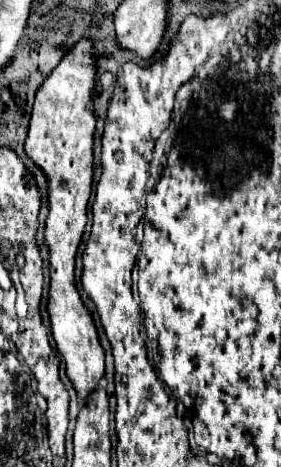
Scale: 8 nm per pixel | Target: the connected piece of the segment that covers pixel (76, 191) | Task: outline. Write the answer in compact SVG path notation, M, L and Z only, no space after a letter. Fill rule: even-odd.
M80 41L60 65L50 73L36 93L30 127L26 137L26 155L42 169L48 181L48 219L44 227L44 243L50 253L50 287L48 313L56 347L66 361L66 371L80 399L98 387L104 377L104 349L100 345L94 321L76 287L74 259L86 225L86 205L92 185L92 141L94 141L94 57L92 43Z

